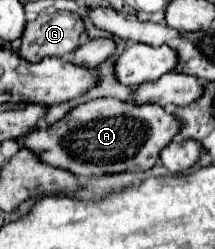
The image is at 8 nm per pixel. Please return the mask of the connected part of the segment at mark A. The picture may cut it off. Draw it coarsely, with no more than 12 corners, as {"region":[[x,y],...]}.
{"region":[[97,98],[17,144],[77,178],[145,172],[181,124]]}

